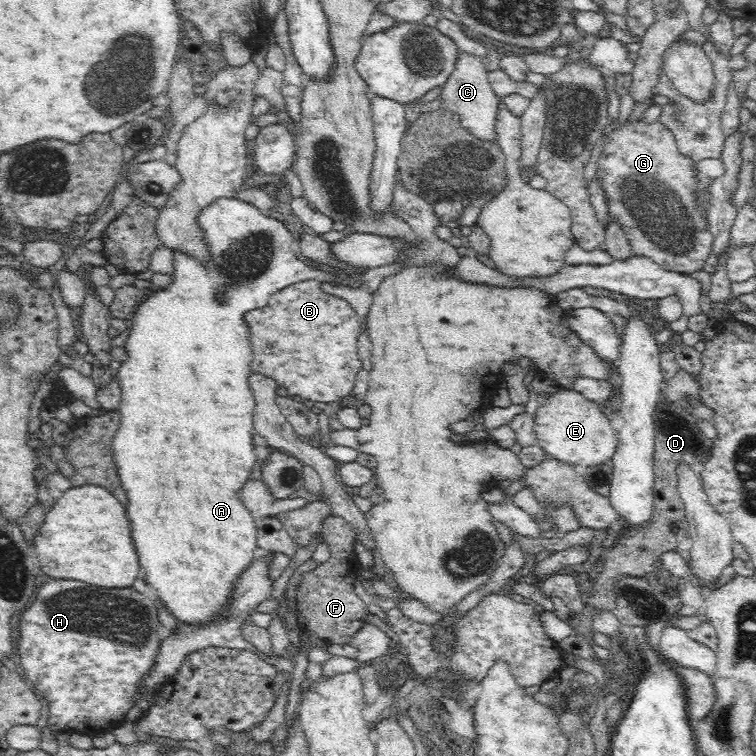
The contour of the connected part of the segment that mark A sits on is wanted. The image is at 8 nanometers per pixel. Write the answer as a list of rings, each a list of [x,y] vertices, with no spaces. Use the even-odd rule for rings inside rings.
[[[232,197],[218,198],[210,206],[203,208],[197,219],[205,232],[211,260],[206,262],[206,267],[202,267],[197,262],[193,262],[191,258],[187,258],[187,256],[177,255],[174,272],[170,275],[172,278],[171,283],[164,288],[154,289],[153,294],[148,294],[148,297],[134,311],[134,324],[132,324],[130,336],[128,336],[124,346],[128,353],[128,360],[122,363],[120,370],[116,372],[116,378],[119,380],[119,388],[121,389],[121,400],[116,409],[120,415],[120,424],[114,438],[112,438],[114,463],[117,474],[122,480],[121,485],[126,491],[126,500],[130,502],[126,514],[128,514],[128,520],[130,520],[132,542],[136,546],[134,551],[138,552],[138,562],[140,562],[144,574],[146,574],[144,580],[148,580],[146,584],[150,584],[152,588],[158,590],[158,598],[168,608],[168,613],[174,614],[174,618],[178,621],[186,622],[184,626],[207,626],[209,622],[223,619],[227,614],[230,614],[229,600],[233,595],[238,577],[250,566],[250,562],[254,560],[260,549],[257,545],[257,524],[254,517],[238,498],[238,490],[250,478],[258,460],[253,451],[252,441],[254,434],[252,430],[252,412],[254,412],[255,401],[250,386],[248,386],[248,374],[250,374],[251,363],[253,362],[253,348],[248,342],[249,330],[247,326],[244,326],[242,314],[252,310],[252,308],[266,306],[270,294],[274,294],[276,290],[296,282],[302,282],[303,280],[317,280],[321,283],[329,282],[332,284],[343,282],[337,274],[317,270],[316,267],[310,267],[300,261],[297,254],[292,251],[292,242],[295,240],[292,237],[293,234],[286,229],[284,223],[276,220],[275,217],[263,215],[260,213],[259,208],[248,204],[246,201]]]

